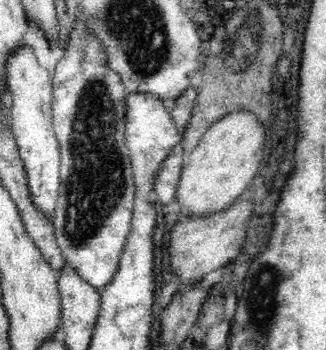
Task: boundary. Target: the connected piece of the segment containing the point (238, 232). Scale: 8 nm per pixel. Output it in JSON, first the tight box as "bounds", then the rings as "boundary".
{"bounds":[166,199,253,285],"boundary":[[[237,199],[225,209],[216,213],[203,215],[201,218],[185,217],[181,223],[170,231],[166,247],[170,271],[178,275],[178,285],[191,285],[199,282],[204,275],[228,265],[240,253],[245,243],[245,223],[251,219],[253,201]]]}

